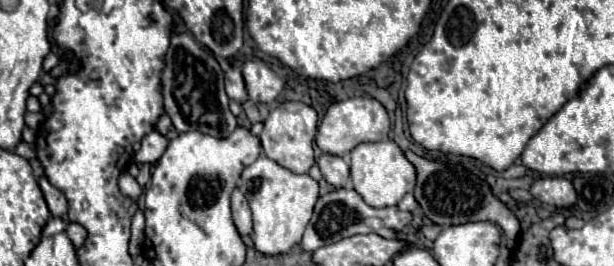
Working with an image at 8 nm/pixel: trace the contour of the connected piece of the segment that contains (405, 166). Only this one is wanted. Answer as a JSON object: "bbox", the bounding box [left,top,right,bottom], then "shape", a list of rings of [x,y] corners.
{"bbox":[351,141,415,207],"shape":[[[377,141],[377,143],[361,143],[351,151],[351,179],[355,191],[369,203],[371,207],[389,207],[397,205],[405,193],[415,189],[415,169],[405,159],[403,151],[395,141]]]}

